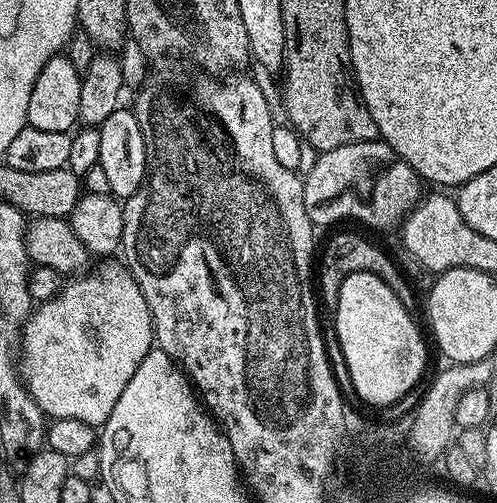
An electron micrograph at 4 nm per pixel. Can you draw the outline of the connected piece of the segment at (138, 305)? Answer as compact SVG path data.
M112 263L97 264L100 266L98 266L96 270L93 268L91 271L77 276L75 279L69 280L72 282L70 282L69 285L67 282L67 284L61 288L58 295L54 295L49 301L39 302L39 304L33 308L32 312L28 314L28 322L22 326L22 340L18 346L20 352L18 368L20 376L24 378L24 385L28 389L29 395L38 403L38 407L44 412L45 418L82 419L82 423L90 423L97 427L103 427L106 423L106 419L110 419L110 411L114 411L114 403L118 403L118 399L122 395L126 383L130 383L130 379L134 379L134 371L138 371L138 363L142 363L142 359L146 359L146 355L154 348L150 307L138 287L138 283L123 264L108 264Z

